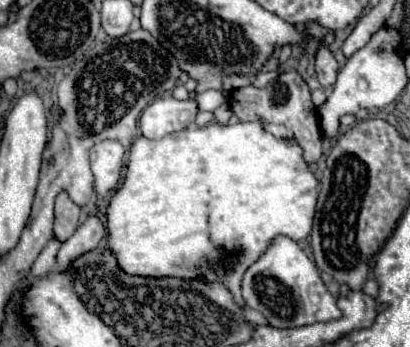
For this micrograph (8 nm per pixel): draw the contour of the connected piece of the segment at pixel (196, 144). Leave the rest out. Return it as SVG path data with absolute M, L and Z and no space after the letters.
M252 121L252 123L234 123L234 125L206 125L206 127L188 127L182 129L178 133L170 133L162 139L146 139L144 135L136 137L136 141L130 147L128 153L128 165L126 165L126 179L124 183L114 191L108 209L106 209L106 231L108 231L108 241L106 247L108 251L112 251L112 255L118 261L118 267L128 273L128 275L138 275L138 277L178 277L178 279L186 279L186 281L194 281L194 279L202 279L206 283L220 283L224 285L232 297L234 303L244 311L246 319L250 323L256 325L266 325L266 319L246 307L242 295L240 295L240 283L244 273L248 271L250 265L254 265L264 251L270 247L270 243L278 237L290 237L292 241L302 241L308 237L310 229L312 229L312 219L314 219L314 207L316 207L316 197L318 197L318 181L316 175L312 171L312 167L306 165L306 161L302 161L302 149L298 149L298 145L294 141L280 141L276 137L272 137L270 133L266 133L260 125L260 121Z

